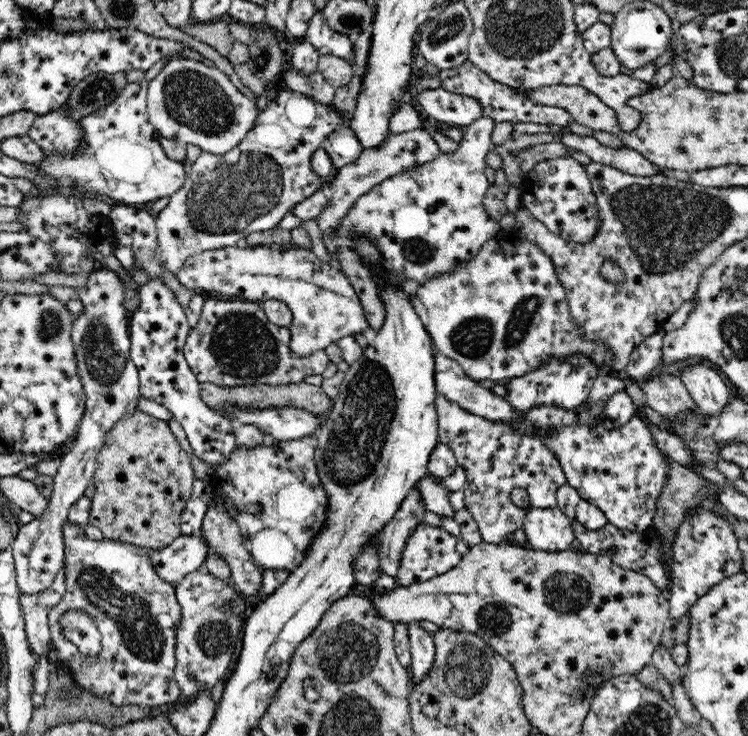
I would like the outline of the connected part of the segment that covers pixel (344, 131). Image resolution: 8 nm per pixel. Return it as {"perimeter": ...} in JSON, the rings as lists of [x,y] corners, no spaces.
{"perimeter":[[[348,125],[339,127],[326,136],[321,146],[328,153],[335,170],[352,164],[363,152],[361,142]]]}

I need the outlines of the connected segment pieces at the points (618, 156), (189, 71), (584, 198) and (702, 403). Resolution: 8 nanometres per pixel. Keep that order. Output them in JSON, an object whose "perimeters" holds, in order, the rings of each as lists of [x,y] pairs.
{"perimeters":[[[[563,131],[562,143],[570,148],[575,150],[582,151],[584,154],[592,157],[592,161],[597,163],[602,163],[622,172],[630,173],[634,176],[648,176],[656,173],[662,173],[668,177],[669,174],[672,174],[672,170],[662,170],[659,172],[658,167],[654,166],[649,160],[646,160],[639,152],[620,146],[618,148],[612,148],[608,146],[602,146],[594,137],[592,136],[576,136],[575,134],[569,134],[567,131]]],[[[186,56],[170,60],[159,74],[148,82],[147,103],[149,122],[154,125],[161,137],[182,142],[184,146],[198,146],[201,152],[214,156],[224,156],[226,152],[236,148],[246,138],[246,134],[254,128],[260,113],[257,107],[258,100],[248,98],[221,70],[208,67],[199,60]]],[[[557,157],[537,162],[528,172],[524,173],[521,188],[521,207],[530,209],[532,215],[540,219],[550,228],[552,232],[564,237],[564,240],[572,240],[578,243],[585,243],[598,232],[597,202],[588,171],[583,164],[580,164],[574,157]]],[[[694,364],[684,372],[681,379],[703,414],[712,417],[720,416],[732,398],[726,382],[714,368],[704,364]]]]}

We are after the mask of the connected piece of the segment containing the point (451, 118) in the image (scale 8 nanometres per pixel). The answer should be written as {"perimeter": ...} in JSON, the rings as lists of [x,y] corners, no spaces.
{"perimeter":[[[442,88],[423,91],[414,99],[407,99],[413,101],[423,114],[432,116],[438,122],[446,122],[450,127],[471,127],[482,117],[482,107],[476,99],[456,95]]]}

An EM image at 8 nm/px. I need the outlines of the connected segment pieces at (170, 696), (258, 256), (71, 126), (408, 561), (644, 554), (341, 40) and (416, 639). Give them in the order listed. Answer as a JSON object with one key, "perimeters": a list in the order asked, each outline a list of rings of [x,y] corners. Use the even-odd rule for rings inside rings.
{"perimeters":[[[[66,519],[61,524],[65,542],[65,574],[66,594],[58,606],[50,610],[48,623],[52,631],[52,643],[57,648],[58,660],[64,660],[70,666],[70,674],[78,683],[90,689],[91,694],[112,702],[115,706],[138,704],[165,708],[170,704],[180,704],[182,694],[175,679],[175,624],[180,618],[180,605],[175,597],[175,585],[164,582],[152,569],[146,552],[141,547],[130,543],[108,540],[94,540],[86,535],[84,525]],[[68,610],[77,610],[87,614],[101,632],[102,652],[98,660],[90,660],[80,654],[77,646],[62,633],[60,618]]],[[[256,245],[253,247],[227,246],[207,250],[185,260],[184,266],[176,273],[178,280],[196,292],[216,290],[226,296],[240,296],[244,301],[279,300],[290,309],[292,320],[289,326],[289,351],[294,358],[312,356],[318,350],[328,348],[343,336],[354,335],[368,326],[359,297],[347,276],[330,262],[323,261],[312,251],[302,247],[282,247],[280,245]]],[[[62,108],[38,115],[34,126],[28,130],[28,136],[43,151],[58,151],[67,155],[79,145],[81,132],[77,121],[69,118],[69,112]]],[[[420,521],[405,542],[399,572],[394,577],[397,586],[410,586],[449,572],[462,561],[469,548],[469,544],[462,537],[446,531],[441,525],[430,525]]],[[[574,518],[572,526],[576,540],[582,544],[582,552],[607,557],[622,569],[648,576],[665,594],[671,590],[671,575],[668,575],[665,561],[673,559],[673,543],[670,543],[669,549],[664,551],[662,537],[658,535],[656,525],[652,524],[644,530],[630,531],[606,523],[598,530],[587,531],[584,525]]],[[[317,12],[313,17],[304,40],[308,41],[322,56],[336,56],[348,61],[352,59],[351,39],[331,30],[326,25],[323,12]]],[[[413,623],[409,625],[409,645],[411,650],[410,672],[412,672],[412,684],[420,684],[428,678],[432,672],[436,658],[436,643],[434,635]]]]}

